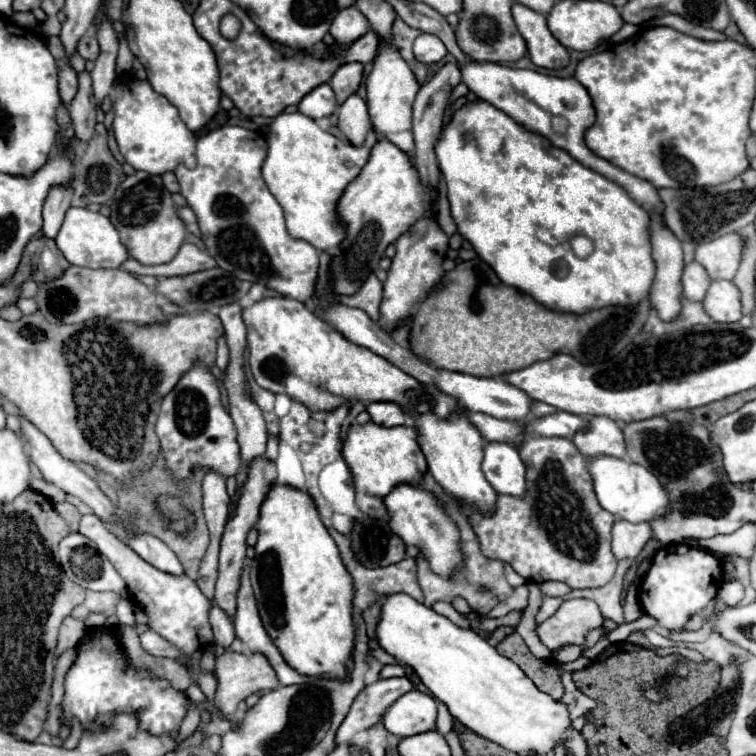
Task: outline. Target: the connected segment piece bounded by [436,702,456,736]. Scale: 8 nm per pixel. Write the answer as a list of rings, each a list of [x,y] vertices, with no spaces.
[[[438,702],[438,718],[436,718],[436,730],[442,734],[442,736],[446,736],[450,730],[452,730],[452,724],[454,724],[456,720],[450,716],[450,712],[446,710],[446,706],[442,704],[442,702]]]

